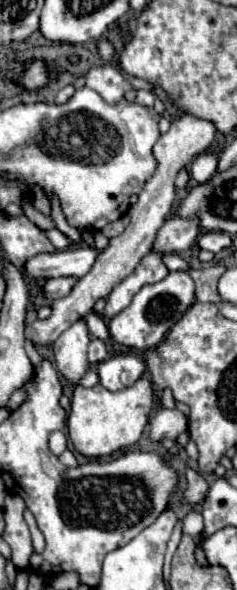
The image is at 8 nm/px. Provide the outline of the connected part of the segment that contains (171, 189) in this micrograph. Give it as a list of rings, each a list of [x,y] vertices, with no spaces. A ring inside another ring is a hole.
[[[182,111],[178,113],[178,117],[170,125],[168,133],[164,133],[158,139],[158,143],[154,145],[154,157],[156,157],[158,167],[156,167],[154,175],[146,181],[136,207],[132,205],[128,211],[130,225],[124,229],[122,235],[110,239],[108,247],[98,255],[90,273],[86,273],[86,277],[80,277],[76,281],[74,289],[66,297],[52,303],[52,315],[48,319],[36,319],[26,325],[24,331],[26,331],[28,341],[32,341],[36,347],[52,345],[62,331],[66,331],[76,319],[90,313],[92,305],[98,299],[106,297],[116,287],[116,283],[120,283],[126,275],[130,275],[134,271],[138,261],[150,251],[150,245],[154,245],[154,237],[156,237],[158,229],[164,225],[166,215],[170,215],[170,211],[172,211],[172,205],[176,199],[174,179],[176,179],[178,171],[184,169],[196,155],[202,155],[210,147],[210,143],[214,143],[214,139],[216,139],[216,129],[214,129],[212,121],[198,119],[192,113],[182,113]]]

